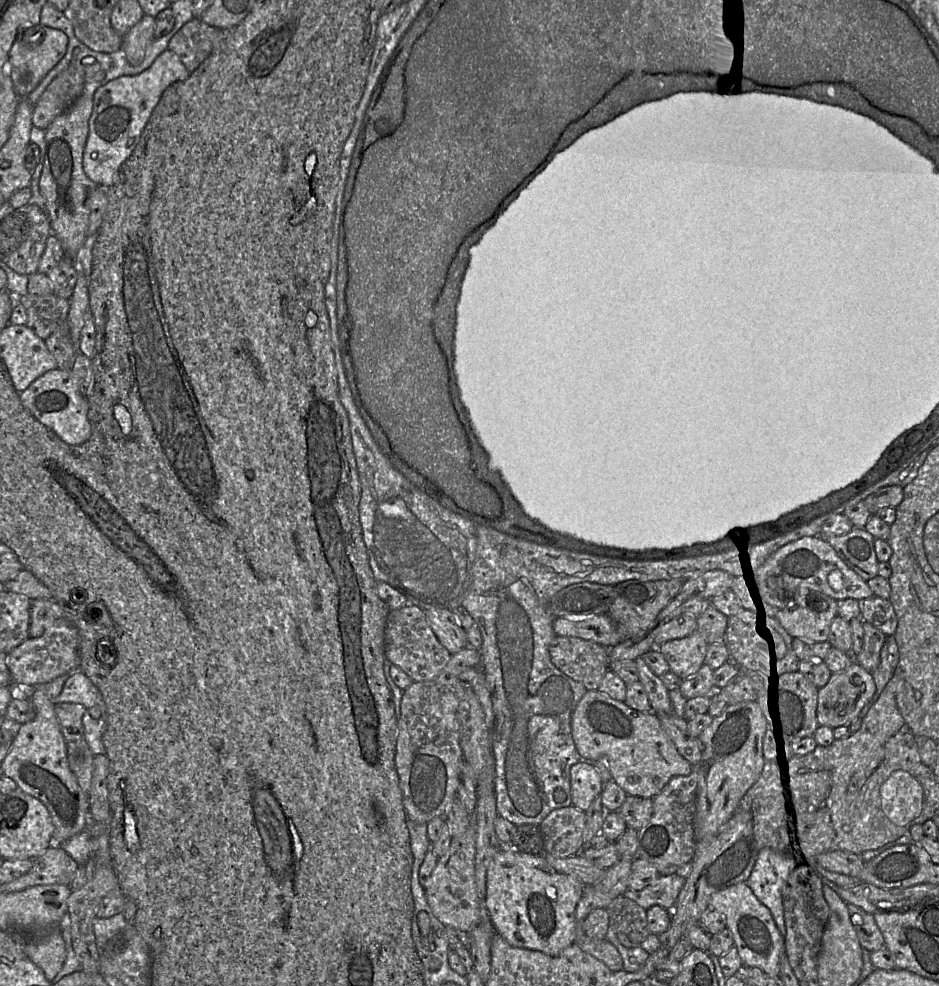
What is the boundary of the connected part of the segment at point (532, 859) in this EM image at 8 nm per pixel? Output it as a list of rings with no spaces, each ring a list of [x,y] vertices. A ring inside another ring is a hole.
[[[503,847],[487,870],[485,905],[495,932],[513,947],[537,950],[557,956],[573,944],[576,937],[576,906],[584,884],[573,876],[560,873],[547,862],[545,854],[529,854],[511,847]]]

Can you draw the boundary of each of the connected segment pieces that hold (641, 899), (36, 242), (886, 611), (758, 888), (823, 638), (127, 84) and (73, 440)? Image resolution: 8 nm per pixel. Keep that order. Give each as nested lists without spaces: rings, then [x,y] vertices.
[[[676,873],[660,875],[651,885],[640,891],[627,889],[623,896],[636,902],[647,910],[658,905],[667,911],[676,905],[678,896],[685,885],[686,879]]]
[[[31,202],[12,212],[15,211],[25,216],[29,230],[19,248],[3,261],[18,274],[31,275],[37,272],[47,239],[52,234],[52,228],[45,210]]]
[[[871,597],[860,600],[861,619],[880,630],[887,637],[893,636],[897,628],[897,617],[889,599]]]
[[[768,848],[758,851],[753,870],[745,882],[757,899],[771,912],[775,924],[784,937],[785,923],[782,906],[782,887],[790,872],[804,858],[819,856],[786,856]]]
[[[821,598],[819,605],[814,600],[811,609],[801,607],[780,610],[780,622],[791,637],[803,640],[806,644],[826,642],[829,639],[830,627],[838,616],[838,601],[832,598]]]
[[[165,50],[140,74],[120,76],[96,90],[83,153],[84,172],[93,182],[109,188],[117,182],[122,164],[135,149],[163,91],[175,82],[186,80],[189,75],[180,58]]]
[[[53,369],[37,378],[19,393],[21,404],[46,428],[69,445],[81,445],[91,435],[88,419],[89,404],[81,393],[79,382],[71,370]]]

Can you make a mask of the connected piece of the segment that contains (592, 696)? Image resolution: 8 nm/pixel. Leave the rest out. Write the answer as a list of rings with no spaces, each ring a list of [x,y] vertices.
[[[587,690],[576,705],[571,716],[571,733],[581,758],[591,763],[603,760],[613,780],[630,796],[653,799],[671,778],[687,776],[694,770],[667,736],[656,713],[637,711],[599,690]]]

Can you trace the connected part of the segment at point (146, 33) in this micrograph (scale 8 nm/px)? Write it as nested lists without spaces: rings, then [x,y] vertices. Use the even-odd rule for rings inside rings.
[[[144,14],[142,19],[131,27],[123,36],[122,46],[127,61],[139,65],[146,54],[146,50],[154,39],[155,18]]]

